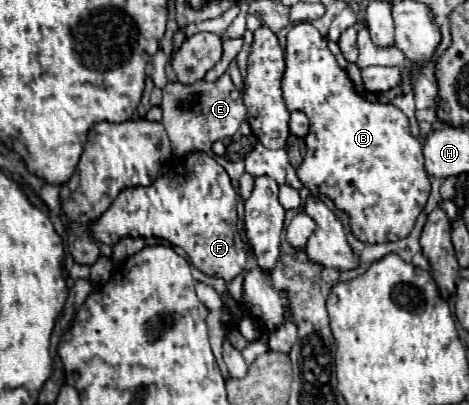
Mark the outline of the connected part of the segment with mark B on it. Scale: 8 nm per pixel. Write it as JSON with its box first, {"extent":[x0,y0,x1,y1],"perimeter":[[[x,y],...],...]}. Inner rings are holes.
{"extent":[282,22,430,242],"perimeter":[[[308,22],[294,24],[286,40],[288,70],[282,78],[284,102],[290,112],[300,110],[310,120],[310,132],[306,136],[306,158],[298,168],[298,178],[306,188],[314,184],[318,192],[332,198],[336,208],[350,214],[352,234],[362,242],[394,242],[406,238],[414,228],[418,214],[430,194],[430,180],[424,170],[422,144],[408,130],[408,118],[392,104],[370,104],[364,100],[346,70],[342,70],[332,52],[328,50],[326,38]]]}

